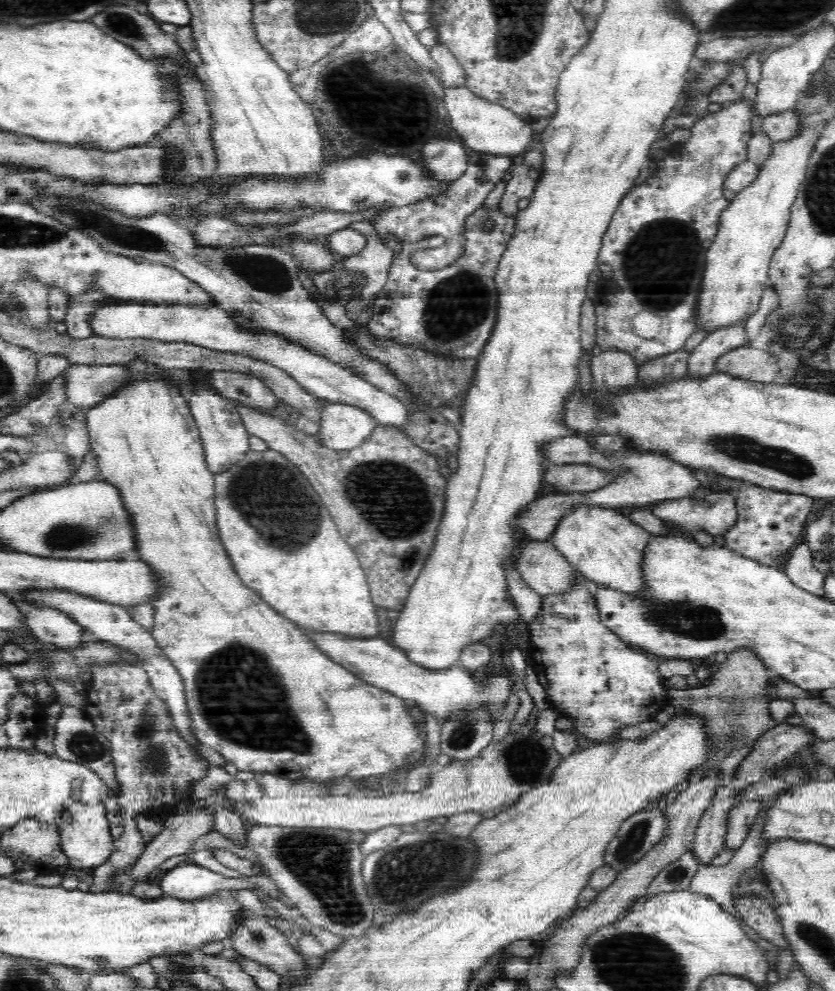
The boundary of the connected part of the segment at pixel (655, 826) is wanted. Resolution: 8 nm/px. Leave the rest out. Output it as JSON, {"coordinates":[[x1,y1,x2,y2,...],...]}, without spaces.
{"coordinates":[[662,808,638,811,622,824,616,838,610,842,605,852,605,865,622,872,661,839,665,828]]}

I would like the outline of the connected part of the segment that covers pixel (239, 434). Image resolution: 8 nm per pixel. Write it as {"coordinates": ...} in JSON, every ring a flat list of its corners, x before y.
{"coordinates":[[196,382,194,387,196,385,198,388,192,392,185,390,183,397,188,401,188,407,198,425,200,440,204,447,204,460,208,463,208,469,212,474,221,473,232,467,235,462,241,461,244,454,250,450,250,445,248,445,250,433,241,421,241,416,234,403,227,402,226,398,218,396,215,390,211,390,203,382,202,386,199,386,199,382]]}

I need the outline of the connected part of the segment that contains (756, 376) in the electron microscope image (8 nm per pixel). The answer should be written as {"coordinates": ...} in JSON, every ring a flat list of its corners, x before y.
{"coordinates":[[740,346,715,360,715,370,742,380,772,383,778,380,780,366,772,352]]}

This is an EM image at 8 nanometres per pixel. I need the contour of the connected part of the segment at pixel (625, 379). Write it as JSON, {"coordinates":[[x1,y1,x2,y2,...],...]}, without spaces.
{"coordinates":[[602,351,591,358,591,374,604,389,635,385,637,372,636,361,624,351]]}

